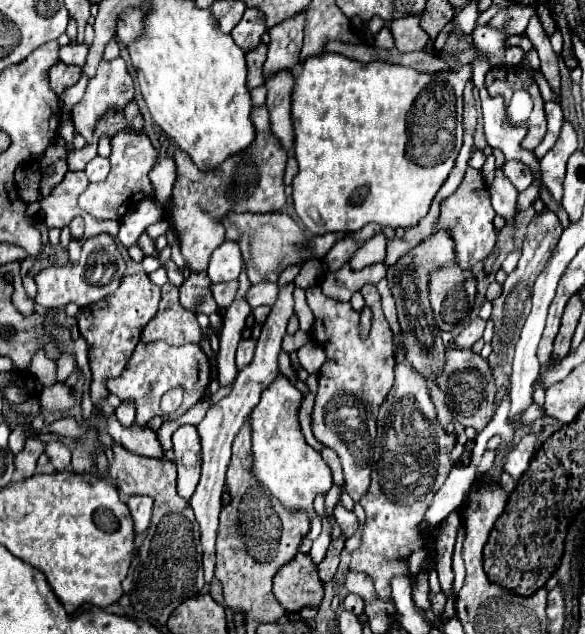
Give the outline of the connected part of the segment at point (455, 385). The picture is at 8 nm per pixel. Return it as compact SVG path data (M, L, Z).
M461 348L447 350L447 364L439 372L439 388L447 398L447 406L453 418L459 424L471 426L479 432L489 424L493 416L495 384L493 384L493 374L489 370L487 360L483 360L479 354L473 354L471 350L461 350Z

